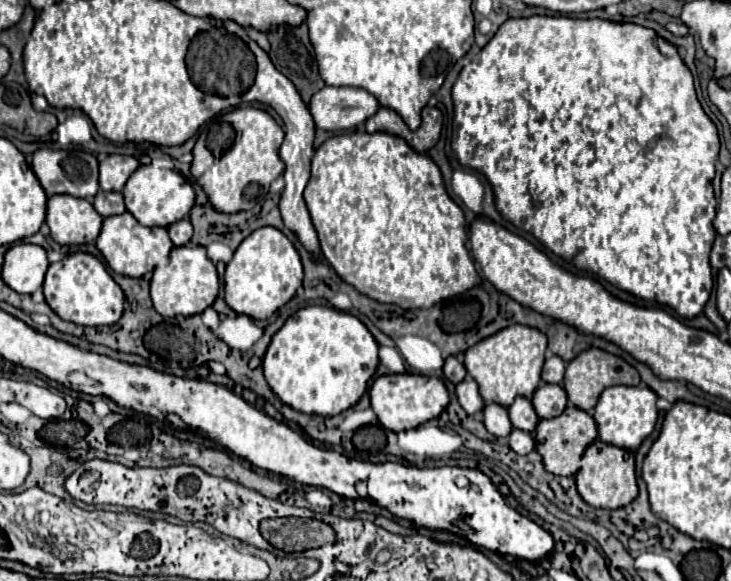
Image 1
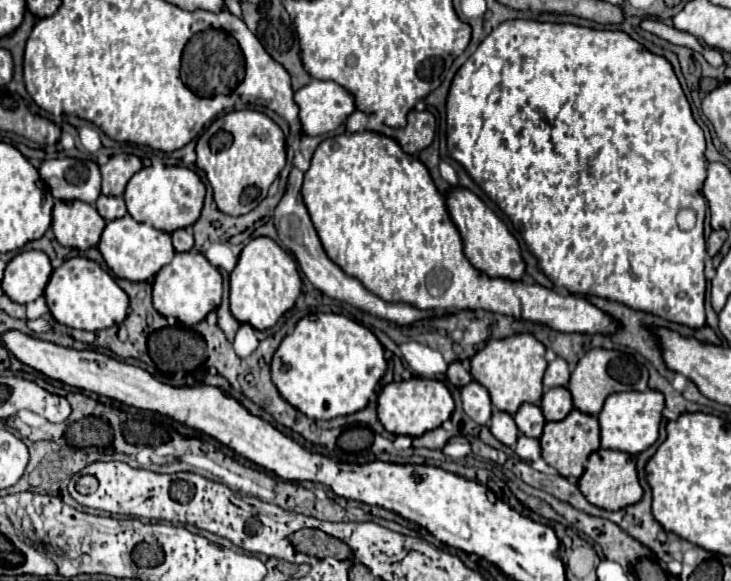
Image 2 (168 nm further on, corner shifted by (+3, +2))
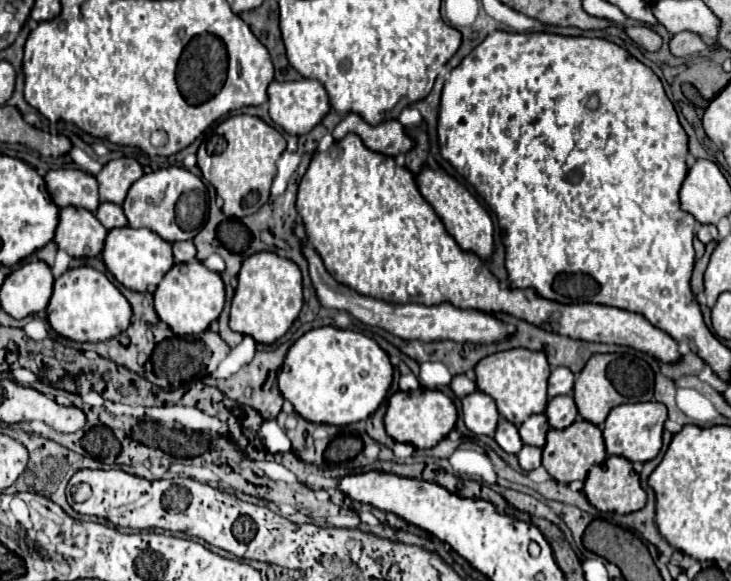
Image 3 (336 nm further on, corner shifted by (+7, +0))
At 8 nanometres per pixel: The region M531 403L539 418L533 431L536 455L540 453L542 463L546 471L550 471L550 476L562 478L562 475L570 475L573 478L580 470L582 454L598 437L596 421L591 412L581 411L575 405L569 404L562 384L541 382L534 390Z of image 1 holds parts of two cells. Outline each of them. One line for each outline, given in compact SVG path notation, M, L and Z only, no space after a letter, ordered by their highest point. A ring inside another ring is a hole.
M543 383L534 390L531 403L536 410L537 418L552 419L558 417L569 404L562 384Z
M568 404L566 409L556 418L539 418L533 431L536 455L540 453L542 463L544 463L546 471L550 471L550 476L559 478L562 478L562 475L566 475L566 477L570 475L570 478L575 476L575 473L581 467L582 454L591 443L596 441L597 437L597 425L591 412L581 411L581 409L571 404Z

